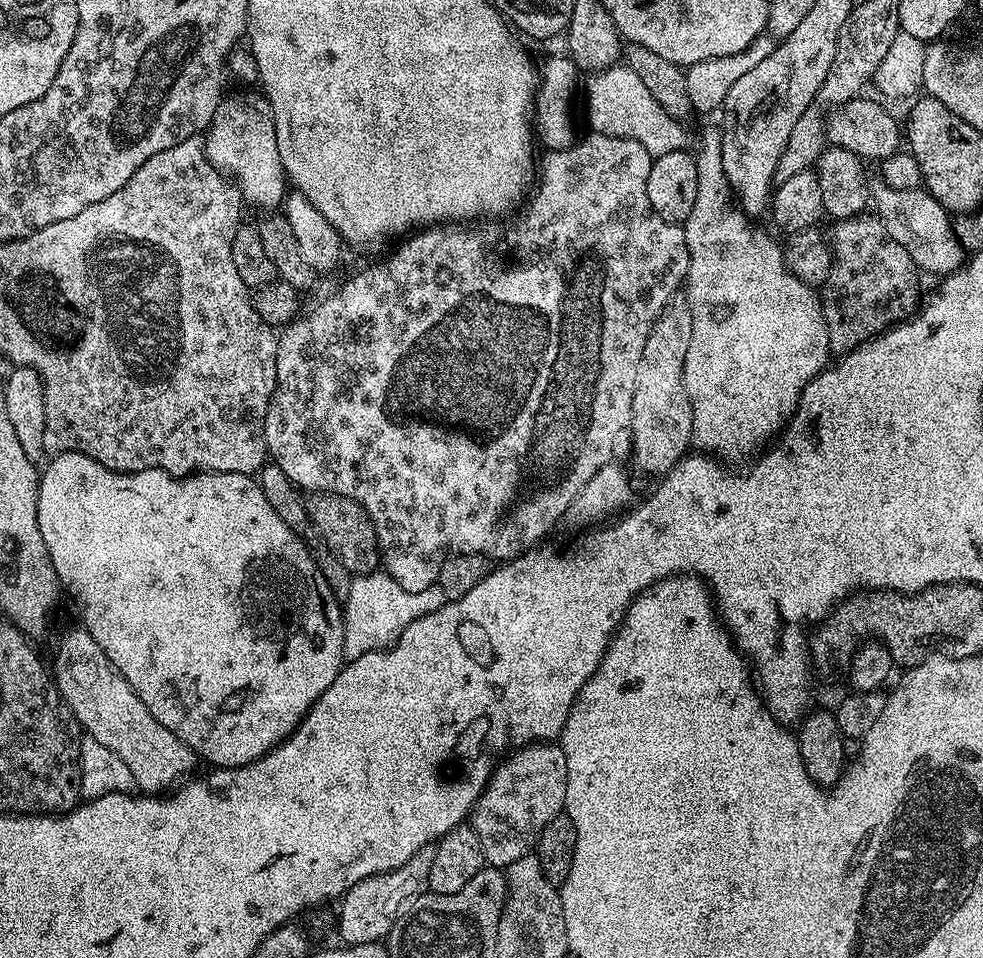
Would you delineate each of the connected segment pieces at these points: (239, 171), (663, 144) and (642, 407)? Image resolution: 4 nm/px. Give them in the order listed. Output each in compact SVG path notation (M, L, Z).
M263 94L225 95L216 105L202 140L208 161L235 184L245 205L264 208L260 210L275 209L272 207L276 203L277 207L286 196L286 177L278 154L278 134L274 130L272 114L268 97Z
M627 66L604 68L589 75L588 80L588 124L592 132L607 136L617 136L638 142L654 158L662 154L681 151L684 132L677 121L666 114L658 102L650 95L650 90L642 86L642 78Z
M676 298L664 309L664 313L654 322L650 330L650 338L646 338L646 346L642 350L640 369L636 375L636 389L632 403L632 456L636 464L644 472L659 477L682 459L689 451L692 440L692 411L688 396L684 392L684 359L686 346L690 344L690 310L683 299Z

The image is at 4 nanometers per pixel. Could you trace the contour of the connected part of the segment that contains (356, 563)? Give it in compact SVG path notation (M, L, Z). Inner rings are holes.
M312 494L307 497L308 522L324 539L329 553L342 562L342 566L352 574L367 574L381 567L380 548L376 544L376 531L372 519L358 503L345 496Z

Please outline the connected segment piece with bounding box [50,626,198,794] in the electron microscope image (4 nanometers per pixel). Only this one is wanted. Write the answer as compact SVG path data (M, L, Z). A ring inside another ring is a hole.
M82 626L75 627L68 628L61 634L60 641L56 644L56 657L53 658L52 664L50 660L50 675L56 682L56 689L60 692L61 700L76 716L77 724L87 735L98 738L102 746L114 750L114 754L118 754L118 758L126 762L126 767L130 769L132 775L132 783L141 793L160 794L179 785L189 775L187 772L198 764L196 753L174 734L170 734L170 730L166 730L166 726L162 726L162 722L158 722L158 718L154 718L150 710L146 710L142 698L134 694L130 682L122 678L120 671L113 666L110 658L106 658L102 646L94 642L89 632Z

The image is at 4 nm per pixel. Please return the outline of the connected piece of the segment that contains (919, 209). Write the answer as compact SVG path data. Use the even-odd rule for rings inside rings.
M876 182L870 188L870 204L875 215L886 226L890 238L910 254L921 273L943 278L961 268L966 260L966 249L960 245L956 236L953 219L948 209L944 208L923 187L910 190L894 190L894 186Z

